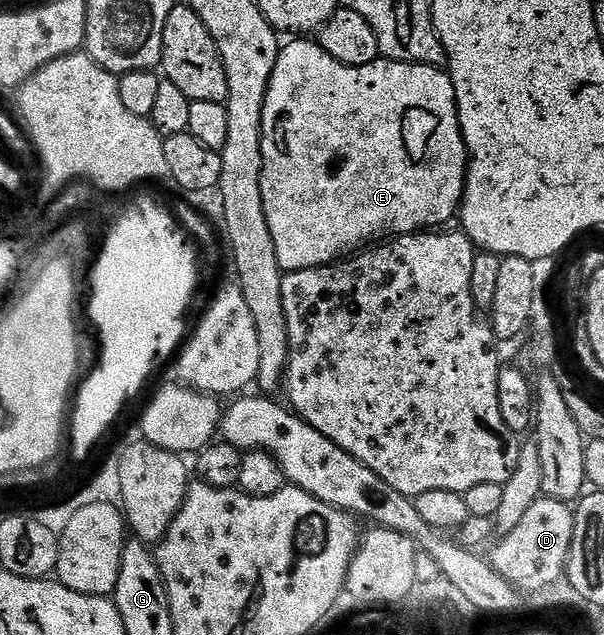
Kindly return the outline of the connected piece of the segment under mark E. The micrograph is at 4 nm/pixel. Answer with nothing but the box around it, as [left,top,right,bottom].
[261,40,467,272]

